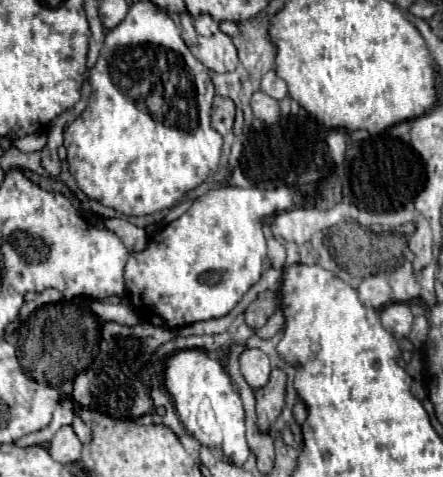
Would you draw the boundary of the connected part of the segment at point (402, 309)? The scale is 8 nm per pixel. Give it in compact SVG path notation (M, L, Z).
M390 304L386 306L382 312L380 312L380 320L382 320L382 326L396 338L406 338L410 328L412 328L412 312L408 308L408 304Z

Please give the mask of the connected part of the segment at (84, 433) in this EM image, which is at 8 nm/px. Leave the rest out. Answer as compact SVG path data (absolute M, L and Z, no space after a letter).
M74 416L74 422L72 422L72 428L76 430L76 436L80 438L80 442L82 444L86 444L86 442L90 442L90 430L88 430L88 426L78 418L78 416Z

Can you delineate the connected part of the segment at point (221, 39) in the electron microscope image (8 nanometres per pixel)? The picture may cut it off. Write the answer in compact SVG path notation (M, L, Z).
M190 14L180 16L182 38L192 54L212 72L234 72L238 66L238 54L232 38L224 32L216 32L212 38L204 38L194 30L194 18Z

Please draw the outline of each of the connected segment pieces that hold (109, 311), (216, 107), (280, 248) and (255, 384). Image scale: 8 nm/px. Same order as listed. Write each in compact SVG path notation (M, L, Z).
M94 300L92 312L104 322L118 322L118 324L126 324L126 326L132 326L138 322L138 316L128 306L122 306L122 304L110 304L110 302Z
M216 96L212 104L212 128L222 136L234 126L234 102L224 96Z
M276 238L268 240L268 258L270 258L272 266L278 270L282 270L286 266L286 250L280 240L276 240Z
M248 348L242 356L240 356L240 370L248 382L250 388L258 390L264 388L268 384L270 378L270 360L262 350L252 350Z

